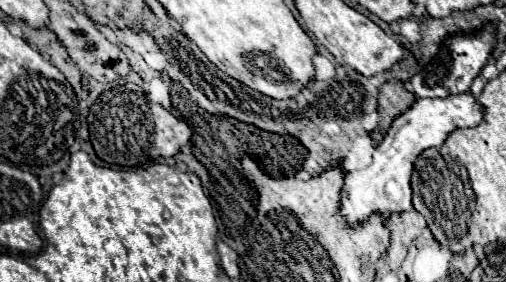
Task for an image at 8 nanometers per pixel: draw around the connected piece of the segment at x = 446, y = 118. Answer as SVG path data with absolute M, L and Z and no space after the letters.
M470 93L448 95L444 99L416 99L416 103L406 113L402 113L392 121L382 143L374 149L372 165L346 173L340 191L338 213L348 225L348 229L354 229L356 225L364 223L372 213L392 215L410 211L412 209L410 175L416 157L424 149L440 147L454 129L474 127L480 121L482 121L482 107Z

